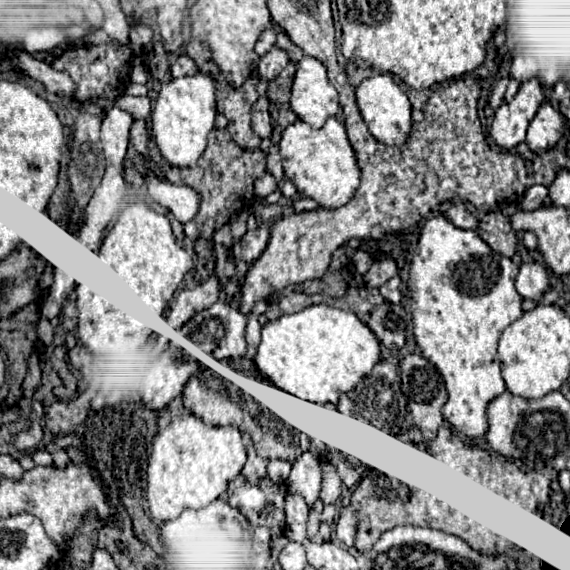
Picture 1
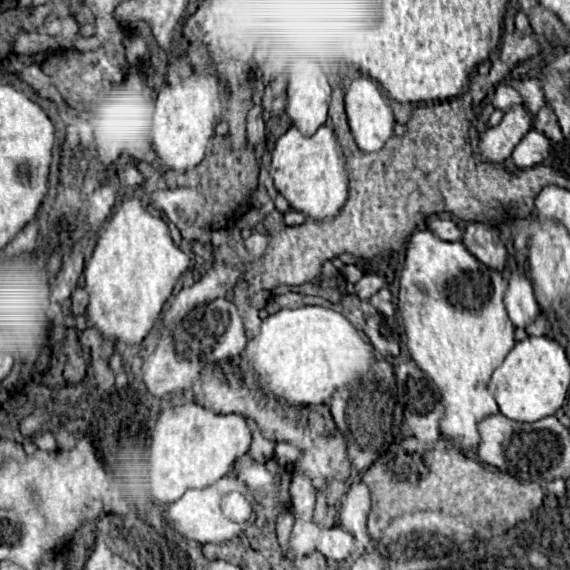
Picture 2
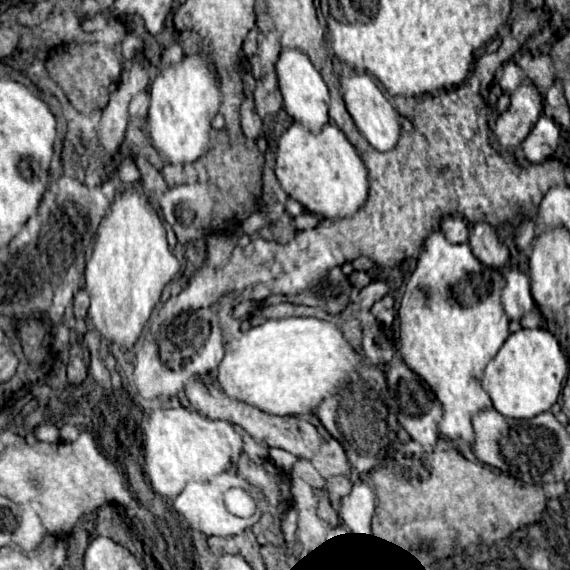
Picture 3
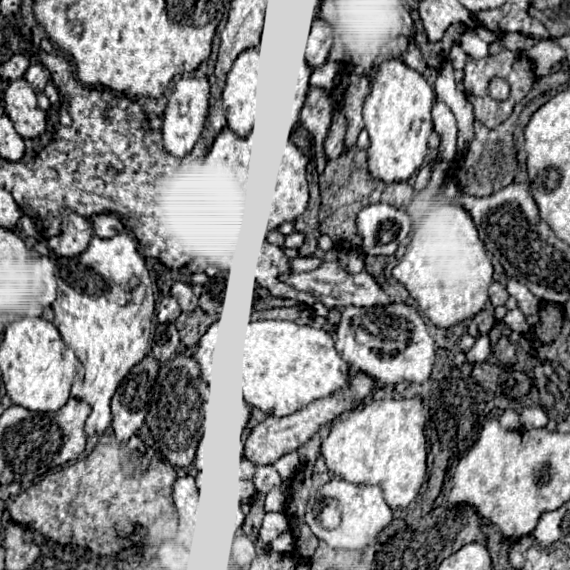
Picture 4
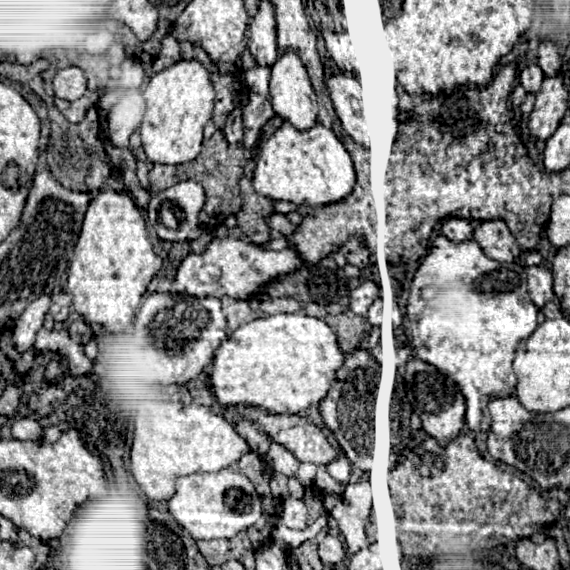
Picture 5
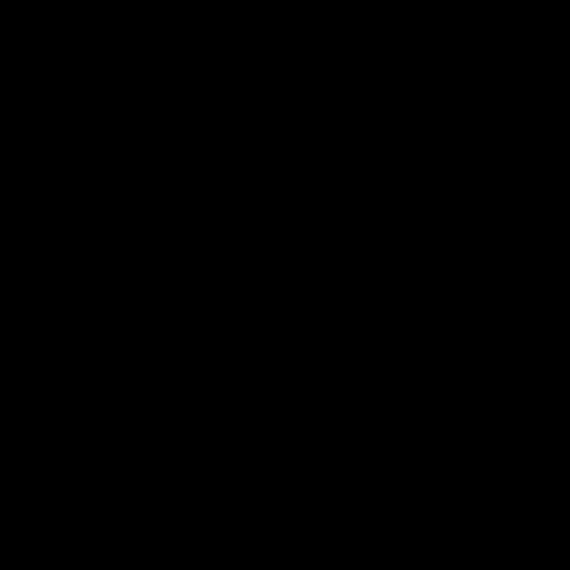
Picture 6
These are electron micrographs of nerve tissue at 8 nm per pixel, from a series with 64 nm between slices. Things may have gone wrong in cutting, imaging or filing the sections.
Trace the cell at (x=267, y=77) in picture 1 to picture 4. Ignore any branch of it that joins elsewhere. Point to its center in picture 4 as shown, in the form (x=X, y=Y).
(x=317, y=45)

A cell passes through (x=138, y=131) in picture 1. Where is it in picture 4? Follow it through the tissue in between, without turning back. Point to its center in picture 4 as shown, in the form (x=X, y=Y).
(x=423, y=175)

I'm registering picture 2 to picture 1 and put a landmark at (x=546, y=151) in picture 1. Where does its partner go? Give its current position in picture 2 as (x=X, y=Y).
(x=531, y=167)

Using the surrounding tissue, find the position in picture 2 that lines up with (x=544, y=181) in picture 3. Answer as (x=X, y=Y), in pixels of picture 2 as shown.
(x=537, y=184)

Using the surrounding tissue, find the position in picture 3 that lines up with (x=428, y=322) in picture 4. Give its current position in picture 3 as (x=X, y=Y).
(x=141, y=334)

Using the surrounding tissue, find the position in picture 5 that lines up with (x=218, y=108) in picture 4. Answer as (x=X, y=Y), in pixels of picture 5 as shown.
(x=323, y=108)

